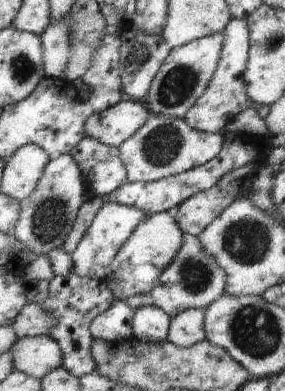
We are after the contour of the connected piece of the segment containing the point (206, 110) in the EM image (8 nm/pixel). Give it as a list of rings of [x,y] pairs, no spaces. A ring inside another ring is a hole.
[[[231,18],[231,21],[223,30],[223,46],[221,56],[215,72],[212,74],[211,82],[207,90],[199,96],[199,100],[183,116],[183,120],[189,123],[195,130],[205,133],[224,133],[225,124],[246,108],[255,107],[257,104],[247,96],[245,92],[245,80],[243,74],[247,66],[249,56],[249,27],[242,19]]]

